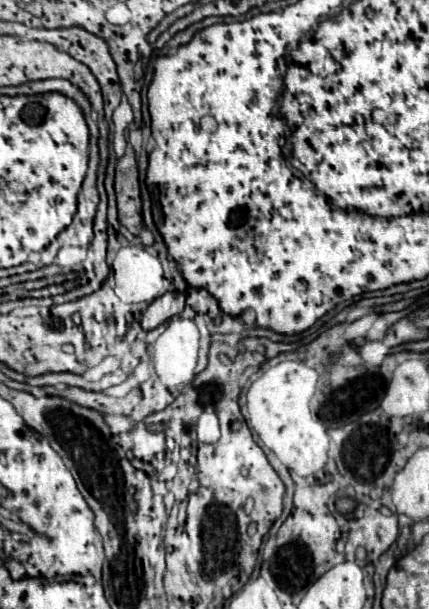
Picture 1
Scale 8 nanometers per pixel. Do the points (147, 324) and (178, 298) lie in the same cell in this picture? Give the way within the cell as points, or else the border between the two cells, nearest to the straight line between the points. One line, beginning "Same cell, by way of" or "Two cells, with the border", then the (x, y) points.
Same cell, by way of (170, 312)

